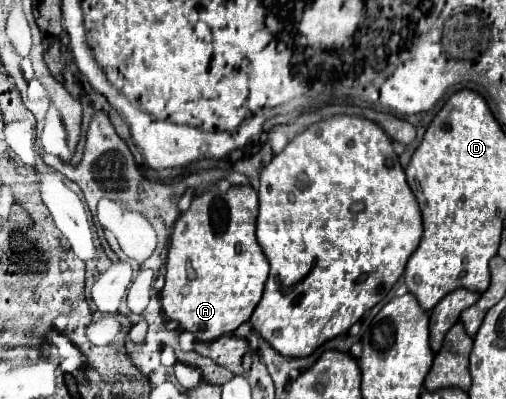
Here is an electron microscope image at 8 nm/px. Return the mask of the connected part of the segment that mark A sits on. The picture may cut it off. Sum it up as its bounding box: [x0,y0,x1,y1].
[160,184,268,342]

